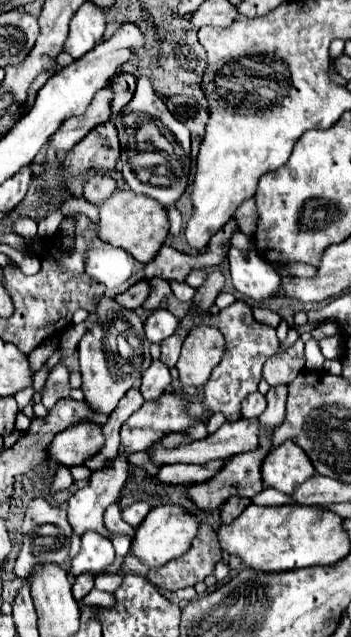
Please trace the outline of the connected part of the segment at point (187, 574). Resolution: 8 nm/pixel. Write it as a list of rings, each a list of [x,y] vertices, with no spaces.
[[[201,522],[191,548],[183,556],[161,566],[159,570],[149,570],[147,578],[155,586],[173,592],[205,580],[221,558],[223,556],[215,538],[215,530],[207,522]]]

